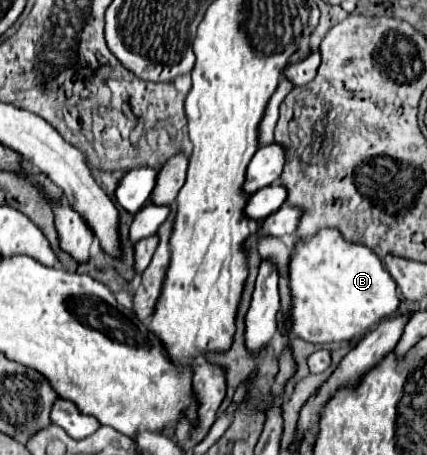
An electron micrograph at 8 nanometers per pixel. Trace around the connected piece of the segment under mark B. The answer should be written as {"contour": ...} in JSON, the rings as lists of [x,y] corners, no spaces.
{"contour":[[[334,227],[320,229],[314,237],[296,241],[288,265],[288,281],[290,311],[288,315],[280,311],[278,331],[308,343],[326,345],[360,337],[370,325],[390,317],[400,305],[396,283],[376,253],[366,245],[346,241]]]}

